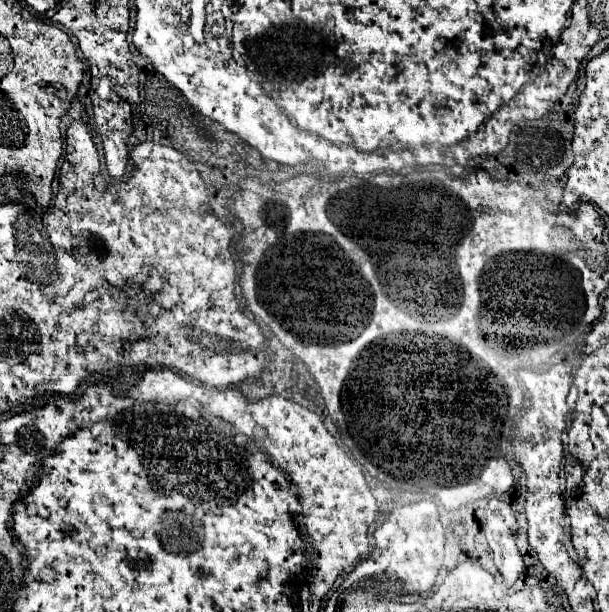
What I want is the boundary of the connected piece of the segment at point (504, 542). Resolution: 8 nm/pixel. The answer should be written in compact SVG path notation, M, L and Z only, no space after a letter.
M491 498L485 506L485 528L495 566L503 580L511 586L523 570L523 556L515 542L519 526L511 502Z

